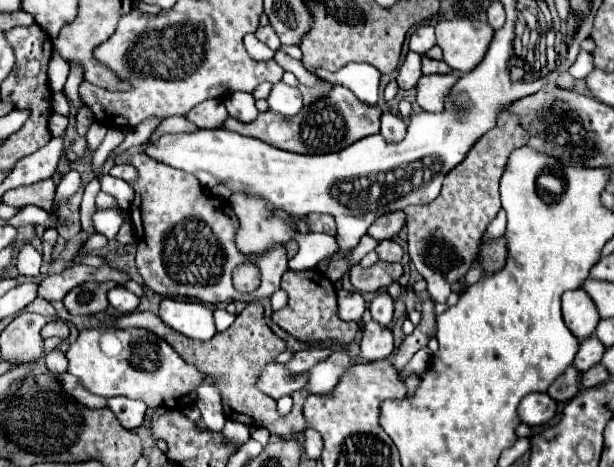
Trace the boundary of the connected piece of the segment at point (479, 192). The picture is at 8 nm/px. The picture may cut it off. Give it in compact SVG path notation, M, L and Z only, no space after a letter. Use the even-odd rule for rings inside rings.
M501 112L497 126L485 132L467 152L467 158L447 174L441 194L429 204L405 208L407 250L417 272L425 278L427 292L435 302L445 304L451 294L451 284L463 278L473 266L481 236L501 208L499 180L505 172L507 160L511 152L525 142L527 132L519 126L519 120L513 114Z

